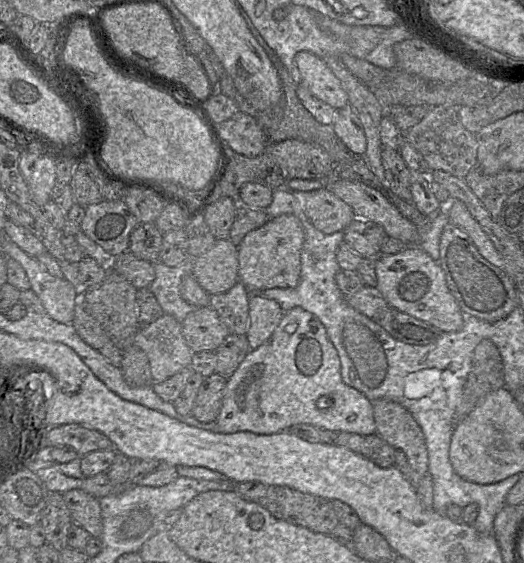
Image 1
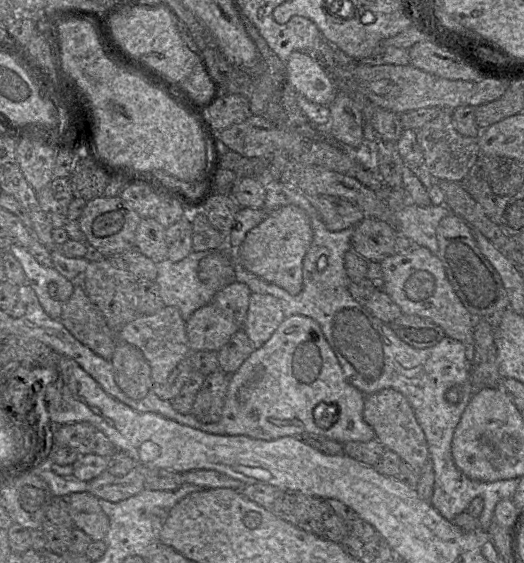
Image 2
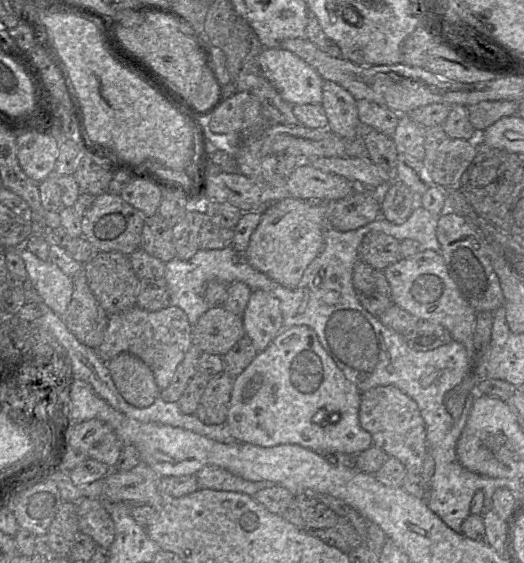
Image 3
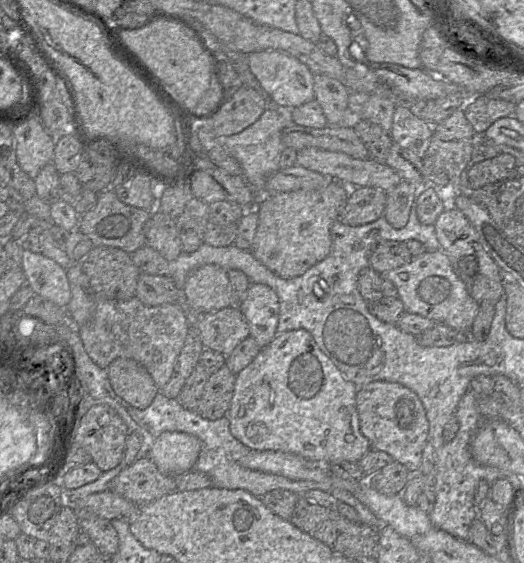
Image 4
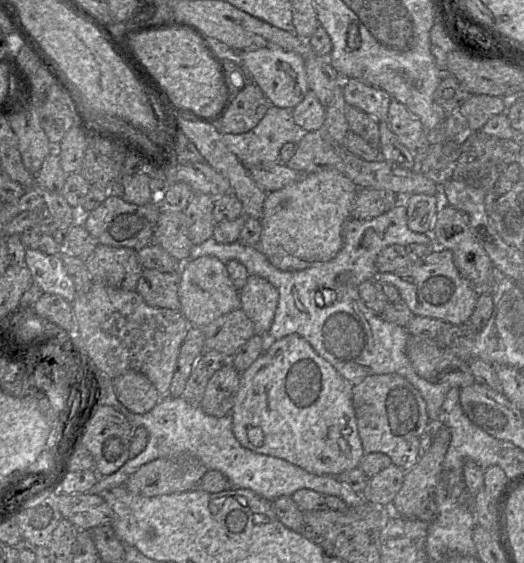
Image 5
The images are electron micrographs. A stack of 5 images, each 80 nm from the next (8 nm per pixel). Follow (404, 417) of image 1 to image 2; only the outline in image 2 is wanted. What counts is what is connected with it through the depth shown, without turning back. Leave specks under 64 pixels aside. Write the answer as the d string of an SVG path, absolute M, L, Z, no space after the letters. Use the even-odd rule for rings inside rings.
M383 389L366 395L363 419L374 430L376 439L386 449L396 453L415 473L420 474L429 461L428 445L414 411L404 395L394 389Z

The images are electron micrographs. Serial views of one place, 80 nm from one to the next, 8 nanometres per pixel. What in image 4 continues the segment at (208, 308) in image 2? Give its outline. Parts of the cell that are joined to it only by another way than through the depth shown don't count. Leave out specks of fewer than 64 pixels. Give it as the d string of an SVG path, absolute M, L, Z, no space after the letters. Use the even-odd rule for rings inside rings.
M231 306L203 314L198 323L204 349L229 355L250 336L248 323L238 306Z

